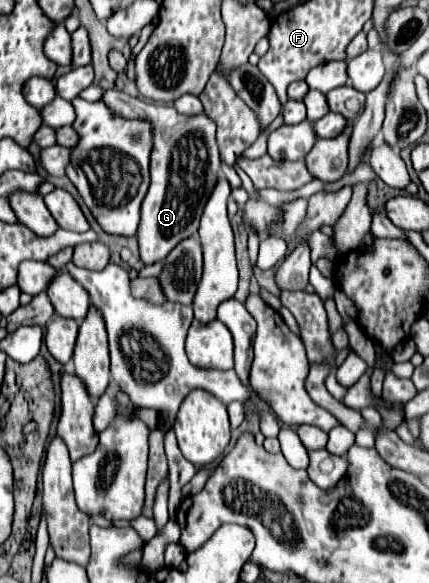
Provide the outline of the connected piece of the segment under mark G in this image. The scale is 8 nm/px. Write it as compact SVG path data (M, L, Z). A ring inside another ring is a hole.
M105 90L101 100L115 116L121 116L125 120L147 120L153 126L151 186L141 206L141 224L137 230L137 238L141 260L145 264L165 260L165 256L179 242L197 234L203 208L219 180L221 162L215 140L217 124L205 112L185 116L171 106L147 104L119 90Z

